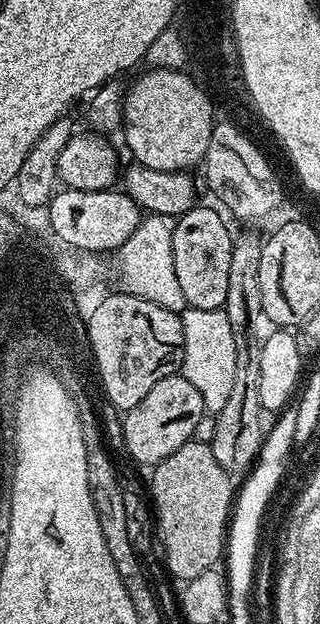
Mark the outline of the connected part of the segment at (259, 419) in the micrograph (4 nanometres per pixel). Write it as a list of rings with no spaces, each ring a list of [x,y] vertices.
[[[243,233],[240,237],[238,234],[232,240],[229,259],[229,295],[222,308],[236,336],[237,375],[233,379],[233,391],[225,402],[225,407],[221,407],[221,411],[214,414],[216,434],[213,435],[210,447],[213,451],[213,459],[221,463],[221,471],[225,471],[233,479],[242,479],[251,472],[251,466],[259,458],[261,447],[275,422],[272,410],[263,406],[261,394],[257,391],[257,379],[261,375],[259,350],[243,338],[251,333],[251,317],[258,318],[263,312],[259,282],[262,250],[263,241],[255,233]]]

